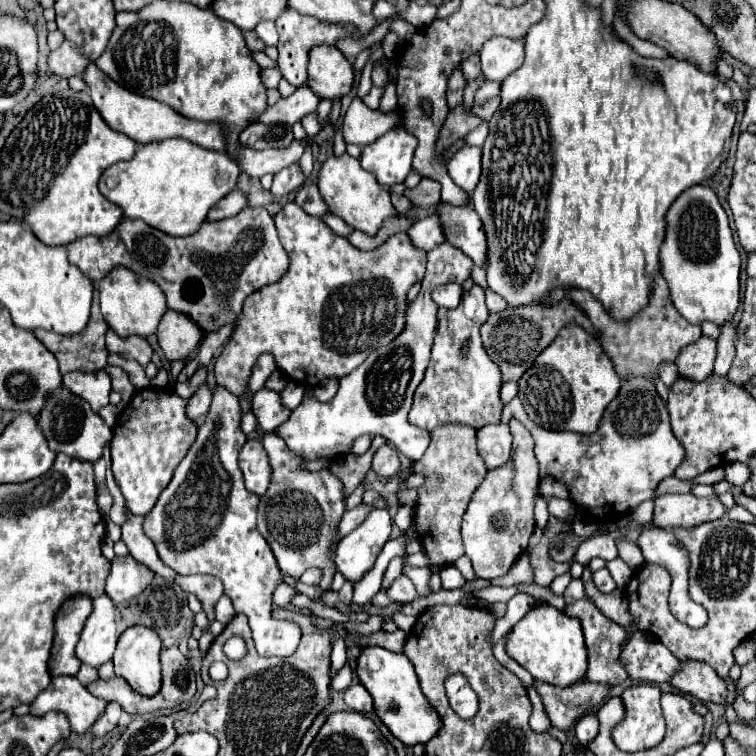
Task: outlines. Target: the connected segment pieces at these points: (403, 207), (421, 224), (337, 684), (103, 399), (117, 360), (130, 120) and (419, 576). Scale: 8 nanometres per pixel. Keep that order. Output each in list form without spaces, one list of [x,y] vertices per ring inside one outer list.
[[[390,192],[390,196],[392,196],[392,204],[394,204],[394,208],[396,208],[400,214],[406,214],[406,212],[410,212],[412,208],[416,208],[416,206],[410,202],[410,198],[406,198],[404,194],[398,196],[398,194]]]
[[[430,214],[430,216],[418,220],[416,224],[412,224],[408,228],[406,234],[414,248],[434,248],[444,242],[444,234],[440,230],[436,214]]]
[[[346,662],[342,666],[342,670],[332,678],[332,688],[334,690],[346,690],[350,684],[352,684],[352,668],[350,668],[350,662]]]
[[[70,372],[64,376],[64,386],[72,390],[74,394],[82,396],[94,412],[98,412],[102,406],[108,406],[108,392],[110,392],[110,376],[100,372]]]
[[[110,354],[110,356],[108,356],[108,364],[122,368],[122,370],[128,374],[130,382],[136,386],[136,390],[142,390],[142,388],[150,386],[150,380],[146,378],[144,368],[142,368],[138,362],[134,362],[134,360],[126,360],[126,358],[118,356],[118,354]]]
[[[94,62],[88,64],[88,68],[84,72],[84,82],[90,86],[94,106],[102,114],[104,122],[112,130],[124,132],[126,136],[130,136],[138,144],[150,144],[150,142],[160,142],[160,140],[168,140],[168,138],[184,138],[184,140],[190,140],[192,144],[198,144],[206,150],[224,152],[224,148],[226,148],[226,134],[224,134],[224,128],[220,122],[190,120],[190,118],[178,114],[176,110],[172,110],[168,104],[162,104],[152,98],[144,98],[134,92],[128,92],[126,88],[122,88],[114,80],[110,80],[104,72],[100,72],[100,68]]]
[[[406,556],[402,558],[402,574],[406,574],[406,576],[410,576],[412,578],[412,582],[416,584],[416,588],[418,588],[418,594],[426,594],[428,590],[430,590],[430,586],[428,586],[428,576],[430,576],[430,572],[426,570],[426,568],[412,568],[412,566],[408,566],[406,564]]]

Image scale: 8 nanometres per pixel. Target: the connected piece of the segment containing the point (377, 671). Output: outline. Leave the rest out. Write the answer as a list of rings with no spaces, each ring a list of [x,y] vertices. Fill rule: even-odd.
[[[366,646],[358,658],[358,678],[370,692],[374,700],[374,710],[378,718],[388,726],[388,730],[402,740],[406,746],[426,744],[440,732],[442,720],[438,712],[428,704],[426,696],[422,694],[422,688],[418,684],[418,676],[412,668],[412,662],[404,654],[396,654],[390,650],[384,650],[380,646]]]

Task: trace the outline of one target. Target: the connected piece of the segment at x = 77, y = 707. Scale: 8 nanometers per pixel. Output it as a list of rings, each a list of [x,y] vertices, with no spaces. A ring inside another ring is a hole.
[[[56,676],[52,678],[50,686],[32,702],[30,714],[46,714],[50,710],[62,712],[66,714],[72,730],[82,734],[90,730],[104,708],[106,702],[92,696],[76,676]]]

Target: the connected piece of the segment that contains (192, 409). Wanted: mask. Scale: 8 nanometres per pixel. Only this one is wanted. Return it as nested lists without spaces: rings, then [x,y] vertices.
[[[202,384],[202,386],[198,388],[198,392],[190,398],[188,406],[186,406],[188,418],[192,418],[194,422],[200,422],[200,420],[206,416],[208,408],[210,408],[210,400],[212,400],[212,392],[210,392],[208,384]]]

